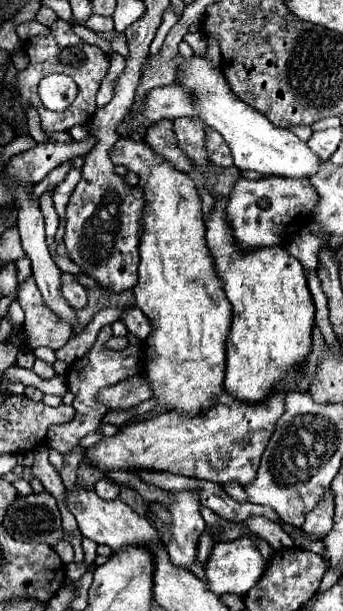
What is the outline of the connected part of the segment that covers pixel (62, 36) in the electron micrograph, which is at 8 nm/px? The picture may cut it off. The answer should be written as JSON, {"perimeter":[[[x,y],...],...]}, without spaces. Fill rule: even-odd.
{"perimeter":[[[57,20],[51,26],[49,36],[29,38],[27,44],[25,44],[25,52],[29,56],[29,66],[27,66],[27,70],[17,74],[17,92],[21,96],[23,106],[29,102],[29,104],[33,104],[37,108],[37,112],[41,116],[41,124],[43,124],[45,130],[69,130],[75,124],[87,124],[89,118],[93,116],[93,112],[97,110],[95,94],[99,90],[99,84],[103,82],[103,78],[109,72],[109,56],[101,48],[81,42],[81,38],[77,38],[71,32],[71,26],[67,22],[63,22],[63,20]],[[53,72],[61,72],[61,74],[71,76],[75,80],[77,88],[79,88],[79,94],[75,98],[75,102],[69,108],[65,108],[63,112],[47,110],[43,106],[43,102],[39,100],[39,94],[37,94],[37,86],[39,86],[41,78],[45,78],[45,76],[49,76]]]}

